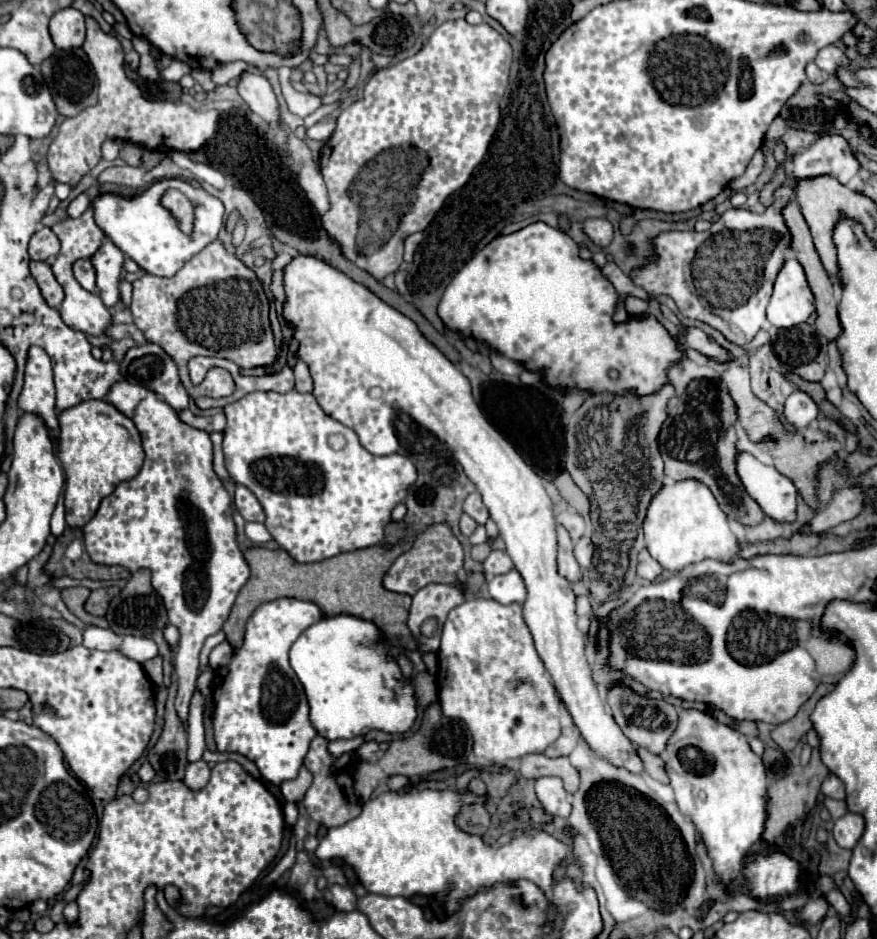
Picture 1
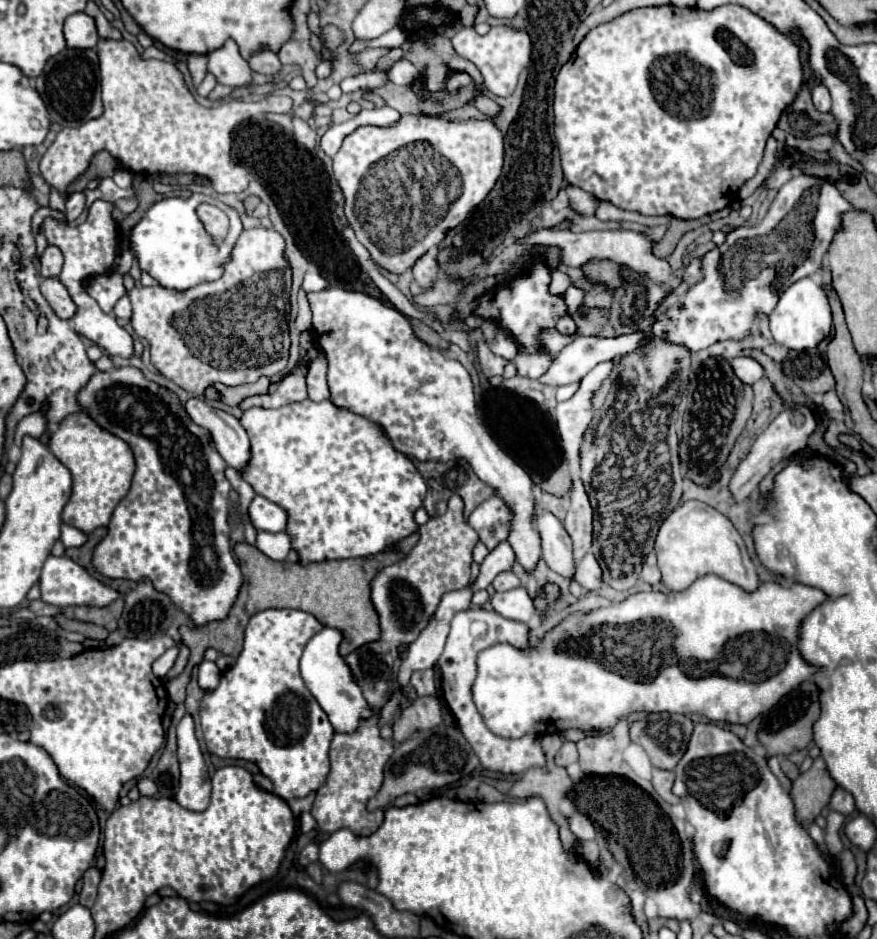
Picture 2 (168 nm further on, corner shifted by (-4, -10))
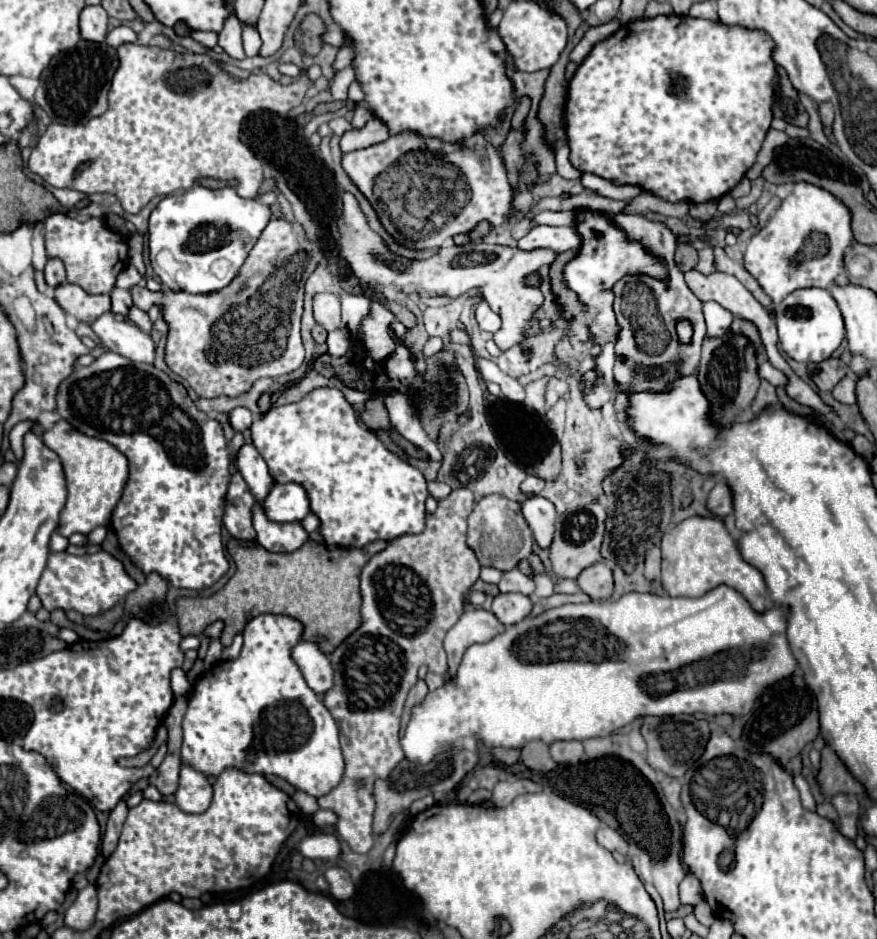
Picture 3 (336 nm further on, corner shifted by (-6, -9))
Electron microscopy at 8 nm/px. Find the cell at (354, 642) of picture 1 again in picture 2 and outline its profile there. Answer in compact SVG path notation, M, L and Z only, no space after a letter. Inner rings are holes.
M323 628L317 632L305 646L299 668L301 668L301 678L309 692L315 696L323 712L327 714L331 726L339 734L353 734L361 726L363 720L371 718L375 714L373 708L369 708L361 686L357 684L349 664L345 658L339 654L339 646L343 642L343 634L335 628Z

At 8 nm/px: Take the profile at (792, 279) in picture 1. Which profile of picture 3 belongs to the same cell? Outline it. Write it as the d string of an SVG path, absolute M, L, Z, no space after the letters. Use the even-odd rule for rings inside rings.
M813 287L789 293L779 305L775 305L775 323L783 351L799 363L821 363L829 359L845 339L843 315L827 289Z

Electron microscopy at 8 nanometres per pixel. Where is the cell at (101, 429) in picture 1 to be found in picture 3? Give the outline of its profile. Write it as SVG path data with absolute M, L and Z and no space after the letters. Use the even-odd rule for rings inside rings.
M65 419L57 421L43 433L43 443L59 455L67 481L67 503L59 515L57 533L65 537L71 537L73 533L87 535L95 527L107 525L117 499L121 499L125 479L129 477L129 463L125 455L121 455L121 451L117 451L111 443L73 431Z

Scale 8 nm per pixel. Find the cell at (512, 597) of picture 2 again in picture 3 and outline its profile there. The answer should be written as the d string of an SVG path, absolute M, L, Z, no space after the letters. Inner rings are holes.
M501 593L493 599L493 607L491 611L495 613L495 617L503 623L503 625L513 625L519 623L521 619L525 619L525 615L531 613L531 599L525 595L517 595L517 593Z

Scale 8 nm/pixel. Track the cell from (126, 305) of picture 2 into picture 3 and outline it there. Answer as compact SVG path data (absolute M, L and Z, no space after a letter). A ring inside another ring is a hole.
M131 307L131 311L129 311L129 319L131 319L137 327L141 327L143 331L147 331L147 333L153 329L153 321L149 319L149 315L147 315L145 311L137 309L137 307Z

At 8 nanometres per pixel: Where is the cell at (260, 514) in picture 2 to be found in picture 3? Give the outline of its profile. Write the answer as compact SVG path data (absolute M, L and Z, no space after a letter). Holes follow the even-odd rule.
M277 483L265 499L265 515L275 523L303 519L309 511L309 495L301 483Z

